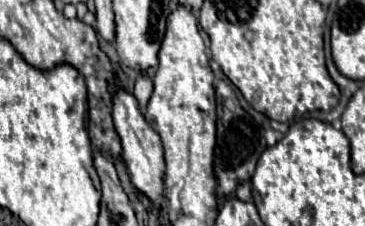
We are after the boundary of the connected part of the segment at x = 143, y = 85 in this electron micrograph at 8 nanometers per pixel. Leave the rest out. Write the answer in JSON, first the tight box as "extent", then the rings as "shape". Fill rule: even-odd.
{"extent":[134,75,152,107],"shape":[[[142,75],[142,77],[136,81],[134,97],[138,99],[138,103],[141,107],[146,107],[150,99],[150,95],[152,95],[152,79],[148,79],[146,75]]]}

